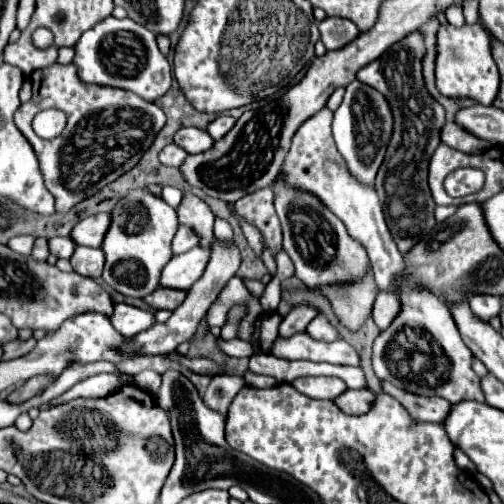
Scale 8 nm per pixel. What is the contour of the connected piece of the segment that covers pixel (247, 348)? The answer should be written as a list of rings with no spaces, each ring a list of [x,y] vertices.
[[[218,338],[216,340],[216,346],[226,354],[226,352],[230,352],[230,354],[226,354],[226,356],[236,356],[236,358],[250,358],[252,356],[252,344],[250,342],[244,342],[244,340],[240,340],[240,338],[232,338],[232,340],[222,340],[222,338]]]

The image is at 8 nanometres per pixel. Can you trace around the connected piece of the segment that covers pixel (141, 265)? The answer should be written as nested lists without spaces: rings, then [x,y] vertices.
[[[132,190],[112,210],[112,224],[102,244],[106,254],[102,280],[116,292],[134,298],[144,298],[154,292],[154,288],[158,288],[162,268],[172,258],[170,244],[178,226],[176,210],[162,198],[152,196],[148,190]]]

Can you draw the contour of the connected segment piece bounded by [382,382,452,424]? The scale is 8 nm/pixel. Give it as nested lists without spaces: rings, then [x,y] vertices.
[[[382,382],[382,388],[390,396],[394,396],[410,412],[410,416],[414,416],[414,420],[418,420],[418,422],[444,424],[450,408],[452,408],[452,404],[444,398],[424,398],[418,394],[404,392],[404,390],[388,384],[388,382]]]

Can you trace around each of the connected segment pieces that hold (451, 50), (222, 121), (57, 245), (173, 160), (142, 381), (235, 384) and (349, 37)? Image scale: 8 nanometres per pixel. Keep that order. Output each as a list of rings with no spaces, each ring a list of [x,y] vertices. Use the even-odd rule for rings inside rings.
[[[446,24],[440,28],[436,70],[438,74],[442,74],[438,76],[438,88],[448,98],[470,98],[470,100],[476,100],[478,104],[492,104],[498,94],[500,78],[498,78],[496,62],[490,52],[488,34],[480,24],[464,26],[464,28],[454,28]],[[476,76],[478,76],[478,84],[476,84]]]
[[[218,116],[214,122],[208,124],[208,134],[214,138],[214,140],[220,140],[222,136],[226,136],[226,132],[230,132],[230,128],[234,128],[236,124],[236,118],[232,116]]]
[[[52,238],[50,240],[50,254],[58,258],[70,258],[74,254],[74,240],[72,238]]]
[[[168,144],[162,152],[160,152],[160,162],[164,164],[164,166],[180,166],[182,162],[184,162],[184,158],[186,158],[188,154],[184,152],[184,148],[180,148],[178,144]]]
[[[144,370],[140,372],[138,376],[134,376],[134,384],[146,392],[152,392],[156,394],[158,388],[160,388],[160,374],[158,372],[152,372],[152,370]]]
[[[214,376],[202,396],[202,400],[208,404],[208,408],[212,408],[214,412],[226,416],[228,408],[234,400],[234,396],[238,394],[238,390],[244,386],[244,378],[242,376]]]
[[[324,18],[318,24],[318,30],[320,30],[320,40],[326,46],[326,50],[344,48],[360,34],[356,24],[346,18]]]

